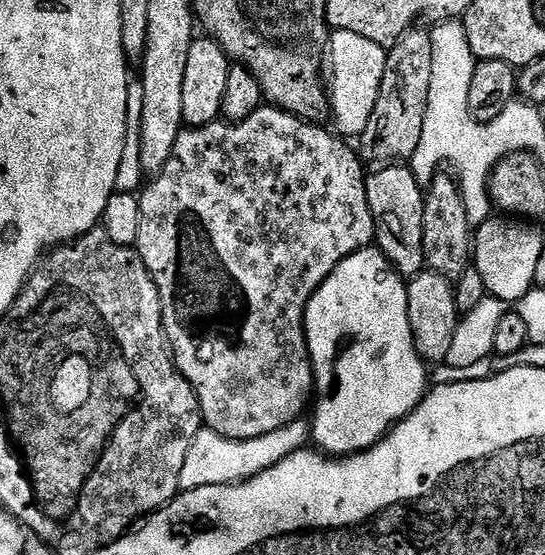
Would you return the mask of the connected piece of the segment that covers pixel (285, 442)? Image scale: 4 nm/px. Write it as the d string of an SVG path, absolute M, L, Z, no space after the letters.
M303 418L252 440L227 440L210 430L201 430L189 446L189 454L185 454L185 467L181 470L179 487L186 490L218 484L242 484L244 480L252 480L257 474L269 470L289 454L300 451L308 440L309 424Z

